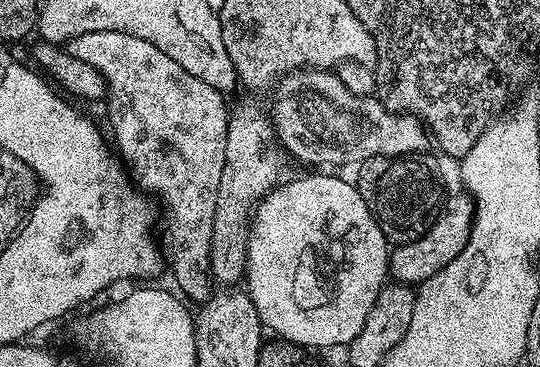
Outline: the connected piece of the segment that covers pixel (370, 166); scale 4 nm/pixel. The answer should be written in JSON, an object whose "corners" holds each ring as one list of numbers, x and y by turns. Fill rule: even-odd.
{"corners":[[426,154,378,155,358,164,357,186,365,205,379,223,388,244,416,241,437,220,443,207,443,171,435,159]]}

